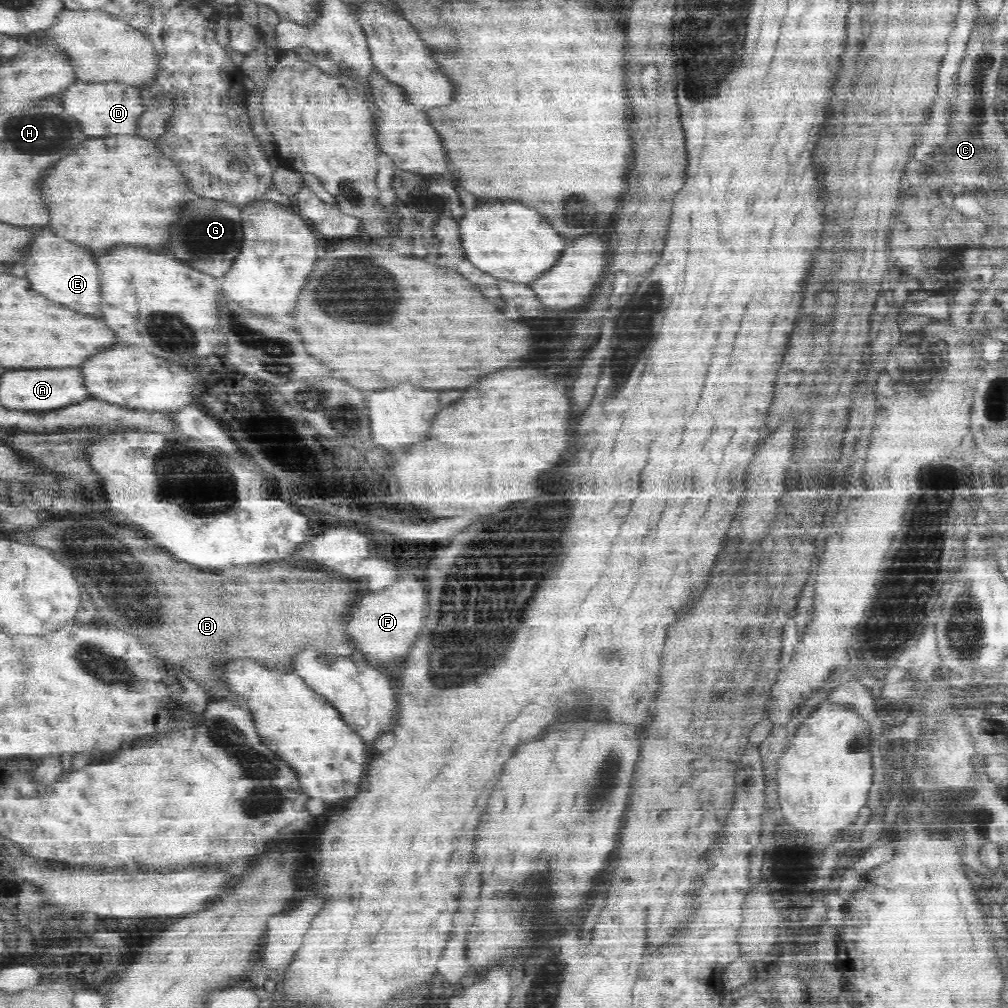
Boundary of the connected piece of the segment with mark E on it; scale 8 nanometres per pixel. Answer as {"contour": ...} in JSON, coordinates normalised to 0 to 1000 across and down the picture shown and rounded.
{"contour":[[[48,226],[38,232],[40,234],[34,238],[30,254],[26,258],[26,270],[32,284],[58,302],[63,302],[75,310],[93,312],[99,306],[99,270],[91,250],[83,244],[56,234]]]}

